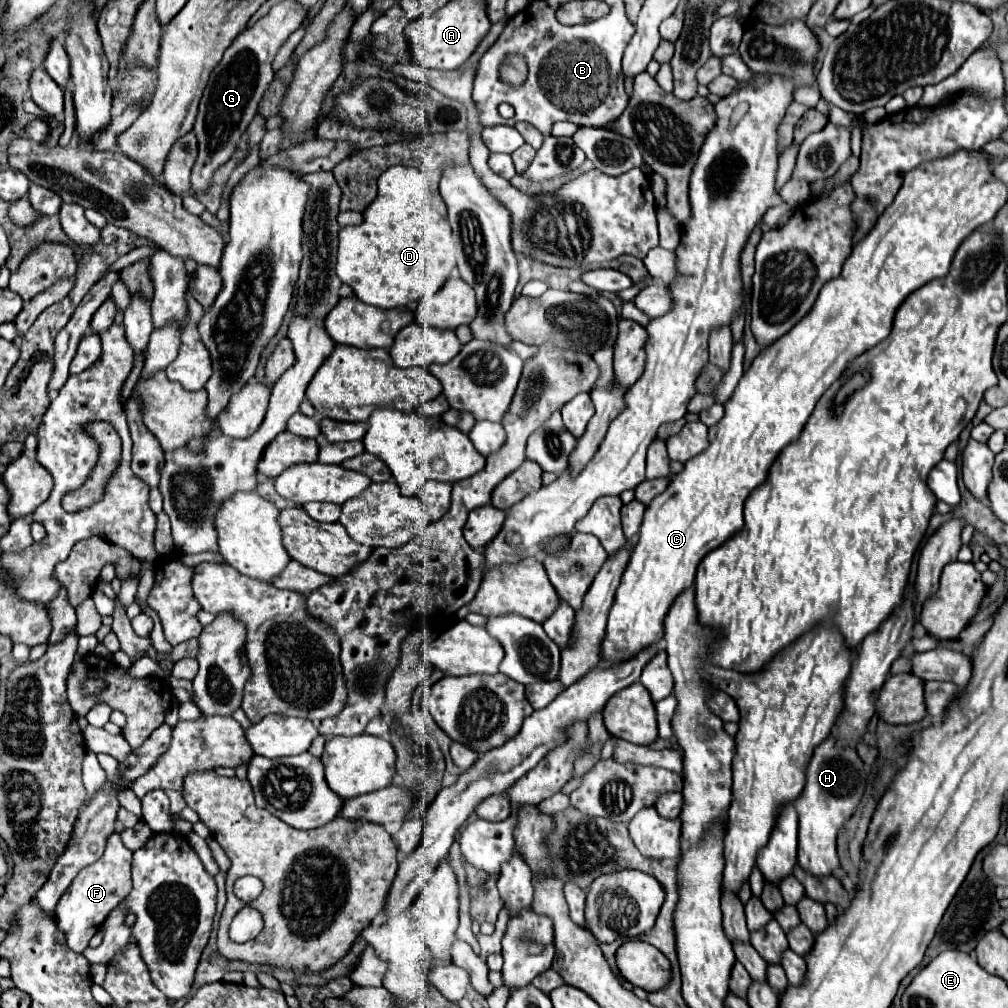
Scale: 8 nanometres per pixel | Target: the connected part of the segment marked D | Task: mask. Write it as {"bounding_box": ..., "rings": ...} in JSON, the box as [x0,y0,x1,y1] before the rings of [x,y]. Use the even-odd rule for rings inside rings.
{"bounding_box":[336,166,458,310],"rings":[[[392,166],[380,176],[378,196],[364,212],[364,222],[360,226],[346,226],[340,230],[336,274],[354,290],[356,298],[360,298],[364,304],[384,310],[408,306],[426,294],[436,294],[444,286],[444,280],[458,276],[452,232],[448,222],[430,206],[428,178],[420,170]]]}

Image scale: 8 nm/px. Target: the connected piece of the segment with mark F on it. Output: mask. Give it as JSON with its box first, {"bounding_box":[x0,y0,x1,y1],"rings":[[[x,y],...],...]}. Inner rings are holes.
{"bounding_box":[56,834,132,952],"rings":[[[112,834],[106,842],[106,850],[102,858],[82,868],[76,880],[68,886],[68,890],[64,892],[64,896],[56,906],[56,920],[58,920],[58,928],[66,934],[70,950],[84,952],[88,948],[90,938],[100,930],[110,910],[116,908],[128,896],[128,892],[132,890],[130,860],[132,860],[132,852],[122,844],[120,834]]]}

